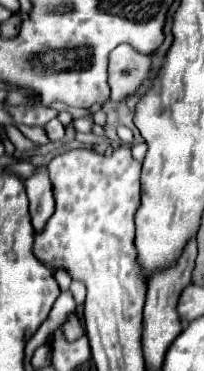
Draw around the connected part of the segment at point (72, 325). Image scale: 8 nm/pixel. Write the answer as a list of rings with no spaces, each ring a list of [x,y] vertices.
[[[75,314],[69,318],[67,324],[63,324],[63,332],[65,332],[65,338],[67,340],[77,340],[77,338],[81,338],[85,334],[83,332],[83,326],[79,324],[79,318]]]

